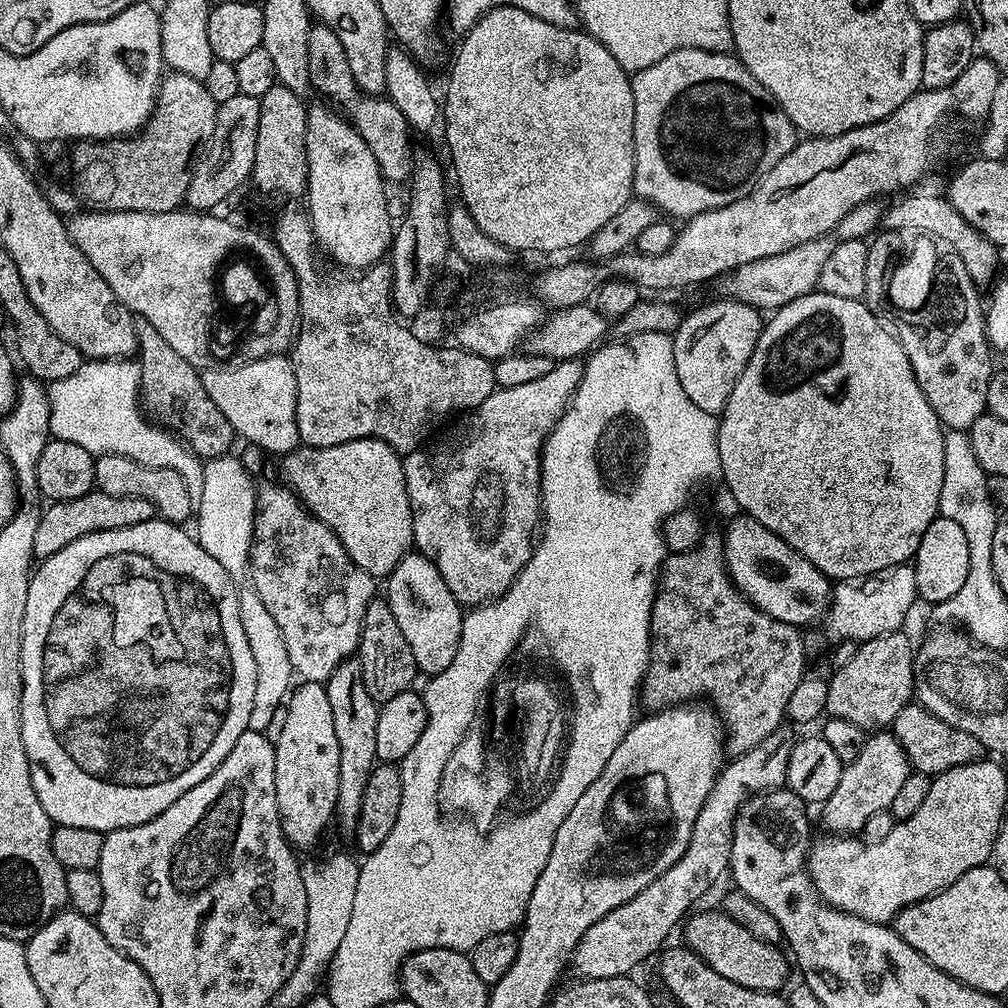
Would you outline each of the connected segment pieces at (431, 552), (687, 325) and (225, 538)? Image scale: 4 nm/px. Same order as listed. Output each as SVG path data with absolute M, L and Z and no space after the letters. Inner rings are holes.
M577 358L575 360L558 360L553 363L550 374L537 378L534 382L522 386L510 386L509 388L497 388L472 411L465 411L459 418L453 419L453 424L441 434L437 440L429 439L423 446L416 448L408 456L403 457L404 473L406 474L406 494L410 498L410 510L412 511L412 538L420 555L430 558L442 574L442 582L450 586L450 594L462 606L479 606L498 599L502 593L509 588L518 578L518 574L526 566L526 562L532 556L534 547L534 536L532 531L537 531L542 520L542 497L540 494L540 455L544 453L544 444L548 436L554 430L554 426L564 416L572 395L576 393L584 373L585 361Z
M720 298L716 302L696 308L681 319L672 336L672 370L678 374L686 398L690 398L698 410L719 417L726 402L730 402L730 394L734 394L738 378L742 378L742 370L746 370L746 362L750 362L750 354L754 354L762 312L738 300Z
M232 455L204 460L202 498L194 512L194 535L206 554L218 558L228 572L239 574L249 571L248 556L252 553L257 489L254 484L252 488L254 476L245 468L243 459L239 455Z

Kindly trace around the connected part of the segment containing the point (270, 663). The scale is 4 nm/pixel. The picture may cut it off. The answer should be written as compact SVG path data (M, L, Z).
M251 590L240 592L240 617L242 618L242 630L246 630L246 642L250 642L250 654L254 654L254 670L256 671L254 707L250 709L248 731L265 733L274 710L283 705L290 695L290 689L294 684L294 673L290 666L290 657L286 654L286 642L282 642L282 630L278 630L278 622L274 622L270 610L266 610L266 606L262 604L262 598L258 598L256 592Z

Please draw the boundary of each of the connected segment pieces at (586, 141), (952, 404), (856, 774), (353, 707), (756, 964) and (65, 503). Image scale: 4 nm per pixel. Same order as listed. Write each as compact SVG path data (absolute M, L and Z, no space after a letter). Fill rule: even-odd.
M514 6L492 8L469 32L463 33L461 40L464 41L461 42L460 49L457 50L456 57L452 60L452 73L448 76L448 93L445 96L443 93L442 96L442 128L444 124L444 140L448 143L449 154L452 155L452 168L456 171L456 184L460 187L461 198L464 199L461 200L463 207L468 209L474 222L478 222L482 234L490 234L494 242L502 242L502 246L511 248L516 254L520 252L564 252L567 248L578 247L579 244L587 245L594 233L602 230L602 226L606 226L606 222L610 222L610 218L614 218L614 214L618 214L618 210L622 210L622 206L626 206L626 202L634 196L632 191L634 182L634 94L629 73L625 72L622 66L618 66L618 62L614 62L614 54L610 54L610 50L606 50L602 42L598 42L587 32L550 26L550 22L542 22L542 18L533 18L531 14L526 14L526 10L514 10Z
M884 230L871 237L868 244L868 257L866 258L866 290L862 299L874 314L874 318L878 318L880 325L898 341L902 346L902 350L906 350L906 358L910 358L910 366L914 370L914 378L918 382L918 386L922 386L922 394L926 394L926 402L930 402L930 406L940 420L941 425L948 430L971 429L973 422L979 416L985 415L986 412L986 386L990 386L994 365L992 365L993 353L990 351L988 335L984 329L986 308L982 303L982 296L980 300L980 292L981 289L972 281L970 274L966 274L966 266L962 266L962 258L958 258L956 253L947 247L941 246L931 236L920 234L915 238L909 239L903 232Z
M876 730L869 735L862 754L854 762L844 765L842 778L834 794L822 805L824 824L832 834L860 834L866 822L879 811L889 811L898 795L898 789L906 783L910 771L908 755L888 730Z
M359 659L343 660L330 674L326 682L330 711L334 713L334 734L338 738L338 802L335 827L348 834L355 833L356 819L362 810L362 794L366 794L366 782L370 782L372 769L376 767L378 746L377 702L366 694L366 682L362 682L362 666Z
M696 910L691 913L683 921L682 924L682 932L684 928L684 940L683 943L687 945L687 947L691 948L693 952L696 952L700 957L704 959L710 966L710 970L718 970L718 974L722 974L722 978L730 978L730 982L738 982L738 986L746 986L750 990L763 990L764 992L780 992L783 989L783 984L788 980L788 964L790 968L790 960L787 955L775 944L767 944L764 940L759 940L758 938L754 938L754 934L750 934L750 930L746 930L746 926L738 926L738 922L734 922L734 918L730 918L726 913L722 910L716 910L716 912L700 912L701 910Z
M99 490L82 494L82 498L69 500L53 500L40 514L38 530L34 534L34 557L43 558L58 554L62 546L70 546L70 542L78 542L78 538L86 538L86 534L94 534L102 530L122 530L126 526L138 526L142 522L157 519L156 508L146 498L126 498L111 496Z

